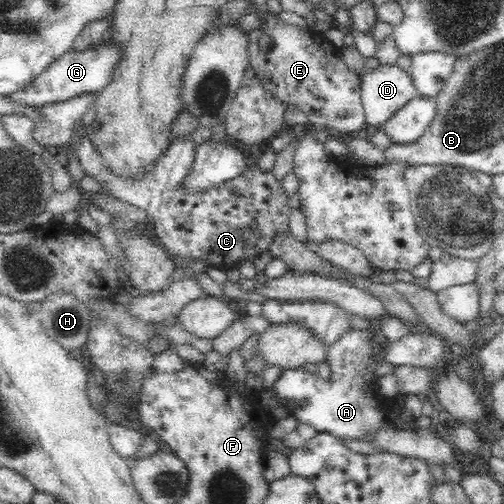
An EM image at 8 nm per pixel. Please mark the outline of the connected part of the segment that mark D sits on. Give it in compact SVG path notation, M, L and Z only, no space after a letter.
M380 65L374 70L364 71L361 75L361 89L359 90L367 130L382 129L387 121L394 116L409 100L417 96L408 71L398 65Z

